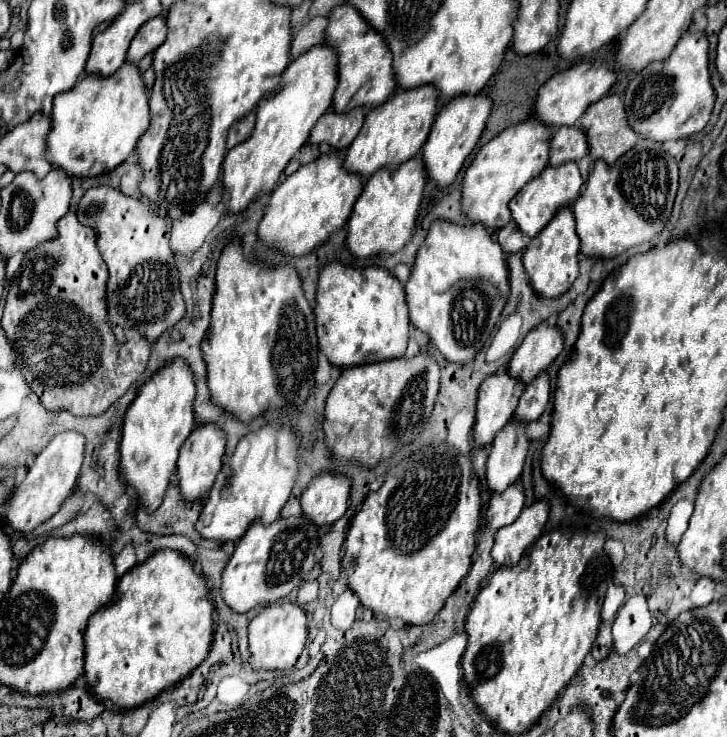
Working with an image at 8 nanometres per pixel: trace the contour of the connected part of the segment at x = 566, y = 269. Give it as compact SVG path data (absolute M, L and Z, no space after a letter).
M561 207L555 217L543 227L543 231L539 231L531 241L529 245L525 247L523 251L523 265L525 265L525 271L529 275L529 281L533 285L533 289L543 295L543 297L559 297L563 295L571 285L573 281L577 279L579 275L579 237L575 233L575 219L573 219L573 211L571 207Z

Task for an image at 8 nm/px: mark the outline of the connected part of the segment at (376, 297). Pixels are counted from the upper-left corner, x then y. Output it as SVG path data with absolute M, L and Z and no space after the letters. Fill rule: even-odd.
M327 263L319 269L315 295L317 341L335 367L355 367L403 357L409 337L409 311L403 285L381 267L355 271L349 265Z

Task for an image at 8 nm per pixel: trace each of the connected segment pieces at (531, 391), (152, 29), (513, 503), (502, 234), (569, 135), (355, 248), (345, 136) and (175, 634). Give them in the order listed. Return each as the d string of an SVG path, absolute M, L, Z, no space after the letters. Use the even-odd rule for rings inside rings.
M541 371L541 375L537 375L535 381L525 387L515 417L519 417L521 421L535 421L545 411L547 401L549 401L549 375Z
M161 15L153 17L145 25L141 25L137 35L133 37L131 47L127 51L127 61L137 63L143 55L153 53L157 49L157 45L161 45L161 41L165 41L165 37L167 37L167 23L165 23L165 19Z
M519 481L509 485L505 493L493 493L489 501L489 509L485 513L487 529L497 531L505 525L511 525L519 517L523 503L525 503L525 495L523 495L523 485Z
M509 221L505 227L499 229L499 245L501 249L511 255L511 253L517 253L525 247L525 241L523 241L523 233L519 231L517 223L515 221Z
M579 125L561 127L551 139L549 165L561 165L565 161L579 161L589 153L585 141L585 133L581 133Z
M411 157L409 161L405 161L405 165L401 165L401 169L381 169L381 173L369 177L347 223L349 251L355 257L369 257L381 251L387 253L401 251L413 237L425 185L427 185L427 171L421 157Z
M351 109L349 113L335 113L327 111L325 115L319 117L315 127L311 129L309 141L319 145L319 143L329 143L331 147L345 151L353 137L357 137L361 125L363 125L363 109Z
M173 549L153 553L119 579L113 603L101 607L89 619L85 631L85 677L89 687L99 699L107 699L119 709L133 709L135 705L155 699L205 661L213 641L213 611L215 605L207 581L195 571L187 555Z

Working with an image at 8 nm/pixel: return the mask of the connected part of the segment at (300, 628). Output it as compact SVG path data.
M273 603L261 609L249 623L251 665L255 669L291 669L307 643L307 623L307 613L297 603Z

